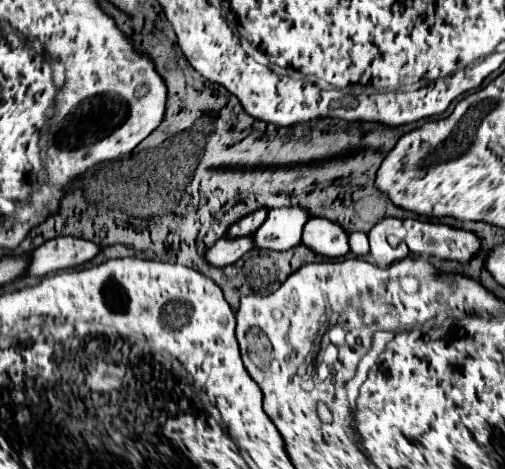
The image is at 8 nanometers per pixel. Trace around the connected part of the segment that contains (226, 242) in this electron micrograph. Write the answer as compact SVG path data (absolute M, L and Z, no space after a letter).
M225 236L217 240L213 248L207 250L207 262L213 266L229 266L253 248L255 248L253 236L239 236L239 238Z

